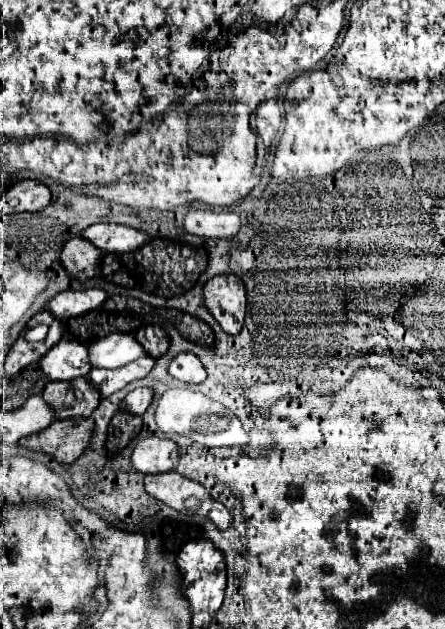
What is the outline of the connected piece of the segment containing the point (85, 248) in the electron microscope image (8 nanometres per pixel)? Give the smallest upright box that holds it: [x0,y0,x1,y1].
[60,237,100,281]

